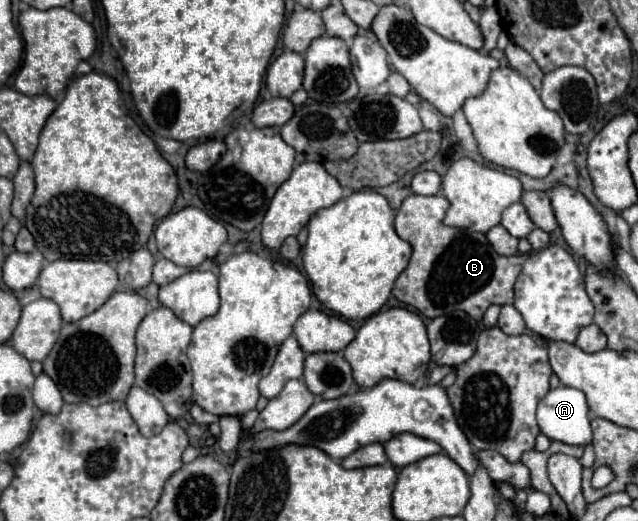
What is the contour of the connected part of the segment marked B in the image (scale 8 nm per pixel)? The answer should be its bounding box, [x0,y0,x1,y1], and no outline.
[392,195,526,323]

